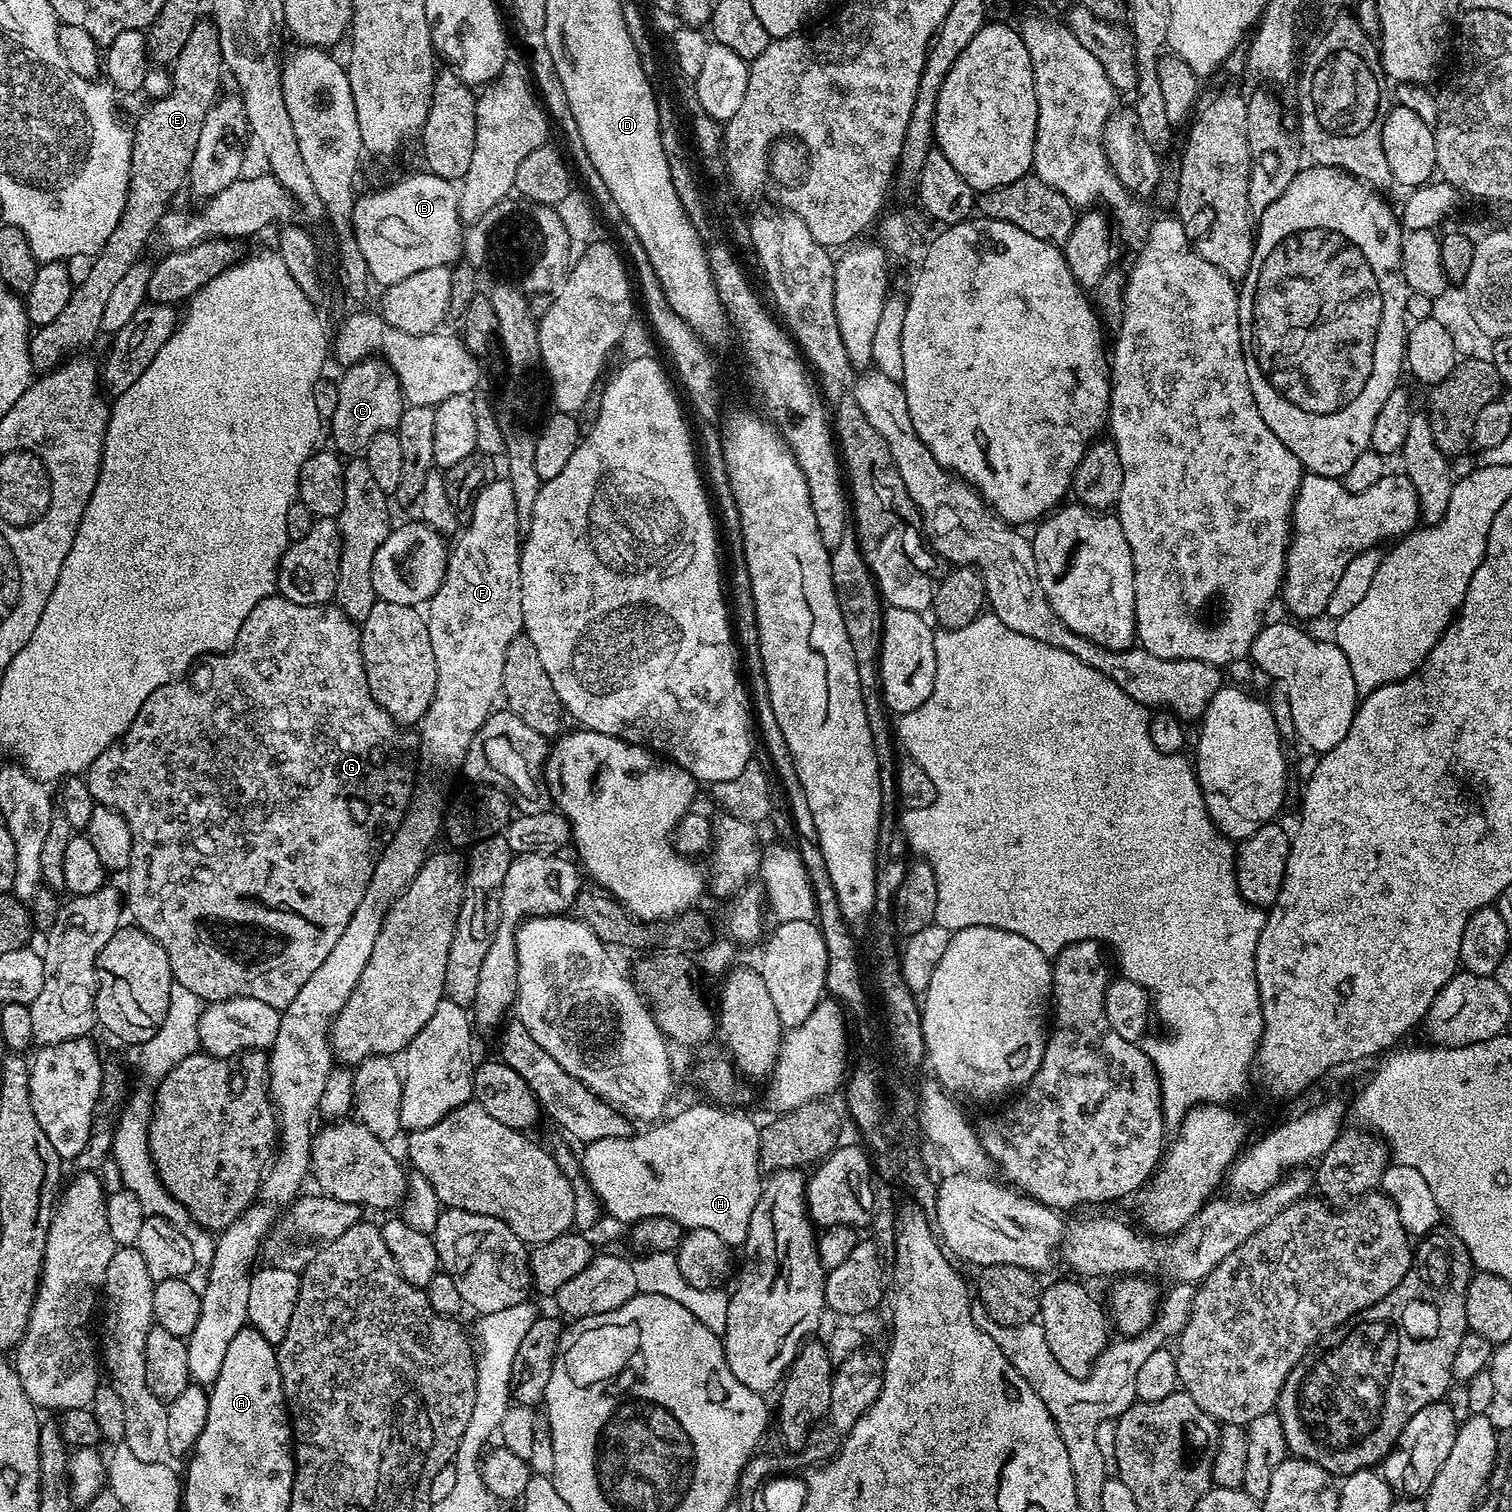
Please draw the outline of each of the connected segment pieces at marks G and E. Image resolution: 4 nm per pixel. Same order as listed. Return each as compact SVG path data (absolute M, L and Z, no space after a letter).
M279 594L268 596L262 602L258 602L258 606L254 606L254 610L250 610L250 614L242 622L242 630L238 630L238 638L228 651L203 657L187 678L172 680L166 686L154 690L154 694L150 694L150 698L146 698L146 702L142 702L142 710L138 710L131 726L110 746L106 746L106 750L102 750L102 754L98 754L98 758L94 758L94 762L88 767L86 779L90 794L97 805L102 808L113 808L115 812L122 814L122 818L126 818L126 822L130 826L132 849L130 850L130 862L126 869L126 877L128 876L126 908L127 911L128 908L132 911L132 916L136 919L133 920L135 927L150 934L150 938L154 938L154 942L158 942L158 946L162 946L162 950L166 950L175 983L186 986L186 990L190 990L190 994L194 994L201 1002L254 998L269 1003L270 1006L279 1010L283 1010L286 1006L290 1006L290 1002L294 1002L298 990L302 990L302 986L314 974L314 970L318 970L318 966L322 966L322 962L326 962L326 954L330 954L330 950L334 950L338 938L342 938L342 930L346 930L346 922L350 922L354 910L358 910L358 902L362 902L362 894L366 894L366 886L372 877L372 866L378 855L378 849L382 842L387 842L396 833L396 827L402 822L402 818L408 810L408 803L412 801L414 756L413 753L411 756L404 749L408 744L404 732L405 729L392 720L390 714L386 714L386 710L382 710L370 694L370 686L366 682L364 659L360 653L360 630L357 621L349 618L335 603L329 602L323 606L299 604L290 602L285 596Z
M200 18L197 21L196 25L190 33L190 38L188 38L186 41L186 46L183 46L182 52L178 56L177 60L170 65L170 71L172 71L172 89L170 89L169 92L161 98L161 100L154 101L152 108L146 109L145 112L142 113L141 116L136 120L136 128L134 127L134 131L132 132L132 157L130 158L130 170L132 173L130 174L130 186L128 187L128 201L126 202L126 206L124 207L122 218L118 222L118 226L114 226L114 234L110 234L110 238L106 238L106 242L95 253L94 259L96 259L96 261L93 262L92 269L90 269L89 272L81 278L81 280L79 277L78 283L75 285L75 287L73 287L72 293L70 294L70 302L66 302L65 308L62 309L62 314L58 314L58 318L54 318L54 322L50 322L49 324L41 324L35 329L35 331L31 333L29 341L30 362L32 363L32 367L35 371L45 372L53 371L59 368L65 360L77 354L83 353L85 350L88 350L84 348L90 347L91 344L95 342L96 335L101 335L102 314L105 313L106 302L109 301L110 293L113 291L114 286L125 277L126 272L130 270L130 266L134 266L136 260L141 259L141 256L144 254L142 253L144 247L146 247L148 244L148 239L150 239L151 236L153 239L153 237L157 235L160 226L160 220L163 218L164 213L169 211L170 205L173 203L171 200L179 194L180 187L183 189L185 185L187 185L188 173L191 170L191 162L194 159L194 152L198 147L198 136L202 131L202 122L205 121L206 116L213 108L213 105L217 103L218 97L216 97L216 95L218 95L220 92L220 72L222 74L222 63L219 48L219 34L218 30L216 29L216 25L213 24L211 19Z

